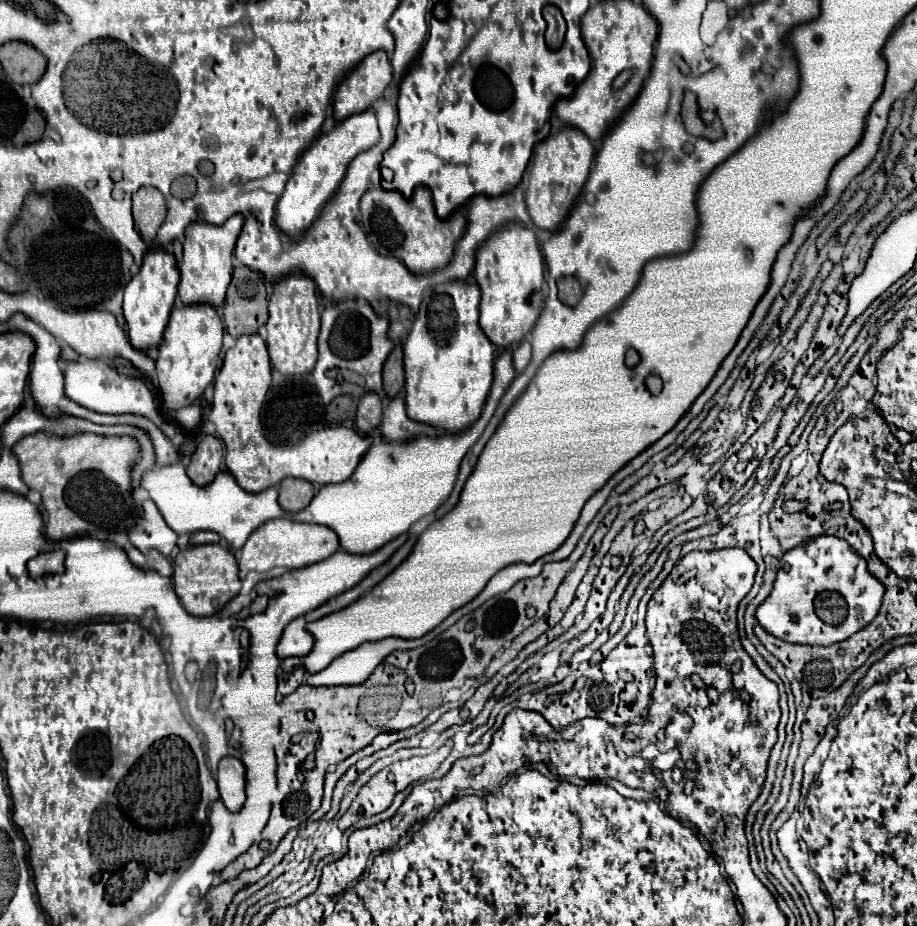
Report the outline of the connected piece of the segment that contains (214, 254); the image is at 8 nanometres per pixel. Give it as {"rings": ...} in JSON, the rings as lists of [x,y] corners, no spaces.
{"rings":[[[236,213],[224,225],[194,221],[186,227],[184,259],[180,265],[180,285],[178,285],[178,295],[182,303],[212,303],[214,307],[218,307],[224,301],[232,275],[232,253],[236,247],[236,239],[242,231],[242,225],[244,215]]]}

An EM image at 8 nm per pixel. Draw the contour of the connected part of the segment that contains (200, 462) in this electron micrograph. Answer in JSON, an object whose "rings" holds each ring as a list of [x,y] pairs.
{"rings":[[[206,435],[192,453],[186,473],[196,485],[206,485],[220,471],[222,459],[224,459],[224,443],[220,441],[220,437]]]}

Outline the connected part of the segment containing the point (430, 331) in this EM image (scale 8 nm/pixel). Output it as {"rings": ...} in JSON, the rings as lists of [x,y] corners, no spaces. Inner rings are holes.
{"rings":[[[448,281],[424,293],[410,335],[404,341],[406,409],[414,421],[424,421],[458,433],[482,413],[492,385],[494,345],[478,325],[480,287],[468,281]]]}

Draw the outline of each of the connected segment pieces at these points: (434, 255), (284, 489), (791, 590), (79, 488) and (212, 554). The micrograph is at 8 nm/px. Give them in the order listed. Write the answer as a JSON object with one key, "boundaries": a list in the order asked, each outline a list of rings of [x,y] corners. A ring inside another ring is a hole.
{"boundaries":[[[[422,187],[422,191],[418,191],[412,199],[406,199],[400,191],[368,189],[360,199],[360,213],[362,229],[376,251],[380,255],[392,255],[400,259],[412,273],[432,273],[440,269],[440,265],[446,265],[466,225],[466,219],[460,211],[454,211],[446,219],[436,217],[432,191],[426,187]]],[[[286,477],[282,479],[280,487],[280,505],[286,509],[286,511],[300,511],[304,509],[312,497],[314,497],[314,485],[306,479],[294,479],[294,477]]],[[[818,535],[808,543],[786,551],[782,559],[790,559],[790,569],[778,571],[772,593],[756,609],[758,623],[770,635],[800,645],[834,645],[864,629],[878,615],[884,597],[884,585],[868,571],[866,561],[852,551],[846,539],[834,535]],[[822,591],[840,593],[846,601],[846,615],[842,609],[842,615],[834,625],[824,621],[835,620],[836,610],[824,609],[826,614],[823,615],[823,621],[814,613],[814,599]]],[[[38,431],[20,439],[14,445],[14,453],[20,461],[24,483],[30,489],[42,493],[46,539],[64,541],[90,531],[118,533],[124,531],[124,521],[126,521],[126,531],[138,523],[142,509],[132,497],[132,469],[140,459],[140,445],[134,437],[104,437],[92,433],[74,433],[68,437],[58,437],[46,431]]],[[[188,545],[182,549],[174,559],[174,587],[176,593],[192,615],[212,615],[218,613],[238,591],[240,591],[240,579],[238,579],[238,565],[232,551],[224,549],[222,545]]]]}

